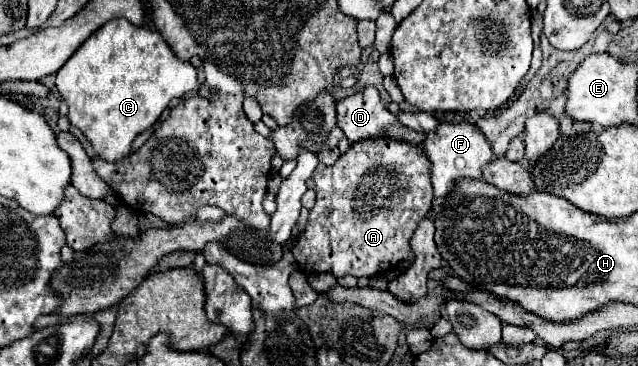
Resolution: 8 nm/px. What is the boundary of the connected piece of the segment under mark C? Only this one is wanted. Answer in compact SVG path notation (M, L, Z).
M125 19L107 21L81 45L81 49L77 49L77 53L73 53L73 57L65 63L65 69L57 71L57 91L69 105L67 117L71 125L85 133L95 149L95 155L103 157L105 161L127 157L133 139L159 119L171 99L183 97L187 91L195 89L199 89L197 69L189 61L181 61L169 49L169 43L157 33L157 29L147 25L137 27Z

